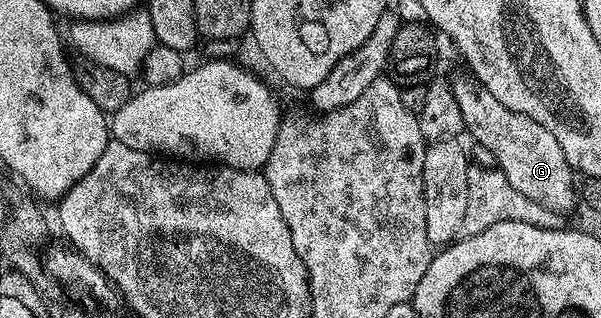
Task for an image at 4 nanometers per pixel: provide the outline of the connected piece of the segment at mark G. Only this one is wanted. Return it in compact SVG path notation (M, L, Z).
M465 78L456 80L454 87L452 83L454 103L458 106L465 134L470 134L477 146L492 153L497 170L508 177L512 189L553 211L567 213L572 210L574 202L577 204L580 199L576 190L576 172L568 165L560 145L556 145L556 137L552 137L544 125L536 125L532 117L524 117L524 113L500 105L492 93L483 91L481 83Z

